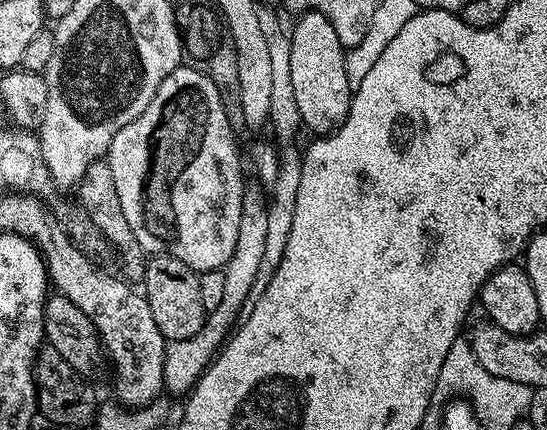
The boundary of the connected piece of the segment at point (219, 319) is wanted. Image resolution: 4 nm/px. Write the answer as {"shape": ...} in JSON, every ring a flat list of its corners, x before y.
{"shape":[[249,184,242,195,242,219,238,223,238,239,234,243,234,251,231,253,230,259,223,268,226,275,226,291,222,295,222,304,214,307,214,311,207,314,202,331,198,331,198,335,194,335,190,339,171,342,165,348,164,389,167,392,184,395,198,383,198,379,211,365,213,357,220,352,224,342,237,328,246,309,244,300,252,297,254,279,258,279,258,271,262,267,262,255,266,255,266,230,270,223,268,218,269,198,266,196,265,190,259,184,256,185]]}

